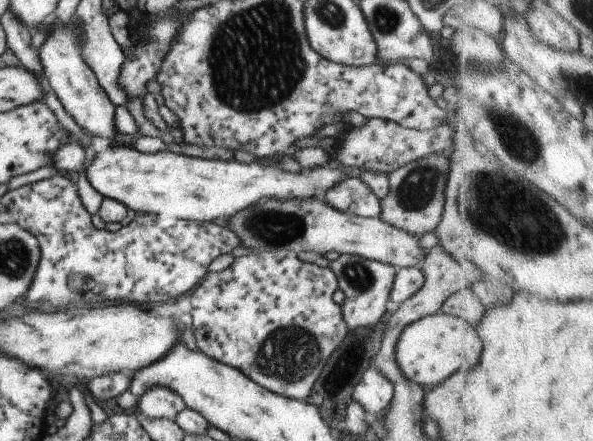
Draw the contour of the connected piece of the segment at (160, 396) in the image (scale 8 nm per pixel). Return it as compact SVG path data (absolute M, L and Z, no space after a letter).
M151 387L139 399L136 412L141 417L174 421L185 407L184 400L172 390L165 387Z

